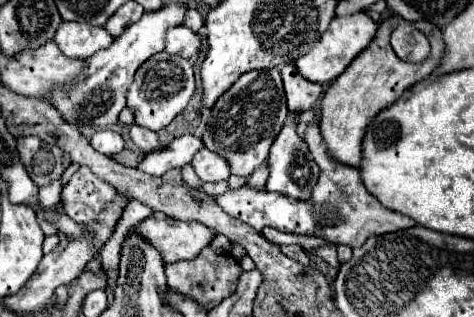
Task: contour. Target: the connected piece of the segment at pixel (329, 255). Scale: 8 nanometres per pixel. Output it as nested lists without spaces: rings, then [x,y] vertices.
[[[332,244],[332,246],[324,246],[324,248],[320,248],[320,250],[312,250],[316,256],[320,256],[320,258],[324,258],[330,266],[334,266],[334,268],[338,268],[340,266],[340,262],[338,262],[338,258],[336,258],[336,246]]]

